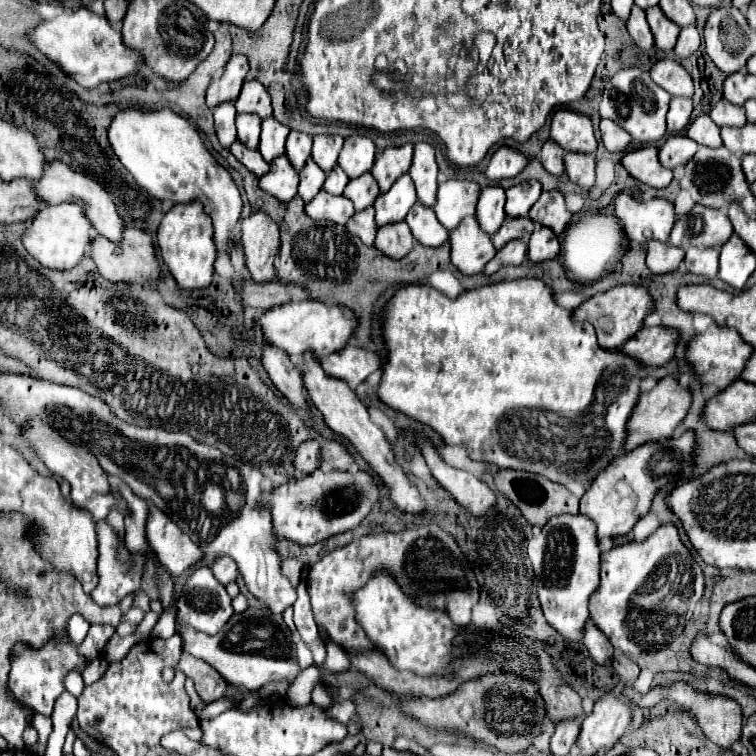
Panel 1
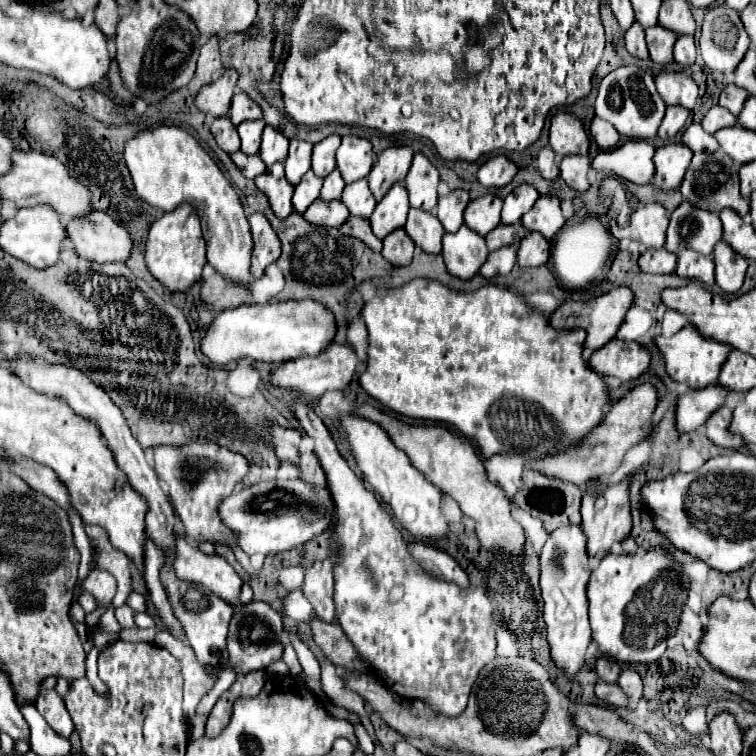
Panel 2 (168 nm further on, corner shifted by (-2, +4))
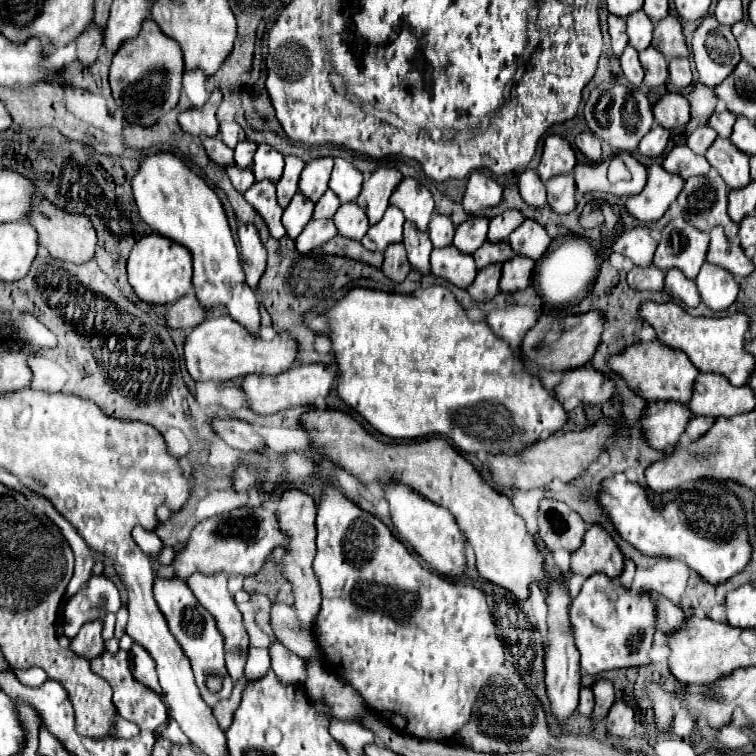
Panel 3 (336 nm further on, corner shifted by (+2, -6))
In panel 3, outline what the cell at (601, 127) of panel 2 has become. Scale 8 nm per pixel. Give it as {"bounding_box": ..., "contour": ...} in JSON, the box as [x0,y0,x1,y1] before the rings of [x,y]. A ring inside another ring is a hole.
{"bounding_box":[576,132,602,162],"contour":[[[584,132],[584,134],[578,134],[576,136],[576,146],[578,150],[592,162],[598,162],[600,156],[602,156],[602,142],[596,134],[592,132]]]}

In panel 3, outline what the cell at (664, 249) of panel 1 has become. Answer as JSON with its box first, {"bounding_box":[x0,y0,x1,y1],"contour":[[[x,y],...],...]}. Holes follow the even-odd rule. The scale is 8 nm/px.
{"bounding_box":[628,266,664,290],"contour":[[[648,266],[648,268],[632,268],[628,272],[628,284],[634,290],[662,290],[664,288],[664,270],[656,268],[656,266]]]}

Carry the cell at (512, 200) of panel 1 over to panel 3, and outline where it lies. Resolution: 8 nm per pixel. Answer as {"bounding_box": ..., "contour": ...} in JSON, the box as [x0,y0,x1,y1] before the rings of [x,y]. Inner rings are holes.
{"bounding_box":[488,208,524,242],"contour":[[[516,208],[498,214],[496,218],[490,220],[488,240],[490,240],[490,242],[506,240],[506,238],[518,228],[518,224],[522,224],[522,222],[524,222],[524,214],[520,214],[520,210],[516,210]]]}

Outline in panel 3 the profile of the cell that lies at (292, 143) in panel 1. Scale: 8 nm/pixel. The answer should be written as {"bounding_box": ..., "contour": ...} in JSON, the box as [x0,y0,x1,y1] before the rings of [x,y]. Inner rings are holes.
{"bounding_box":[276,156,304,208],"contour":[[[286,156],[286,166],[284,166],[284,174],[282,178],[276,182],[278,188],[278,204],[282,208],[288,206],[288,202],[292,200],[292,196],[298,192],[298,182],[300,182],[300,172],[304,170],[304,160],[300,160],[298,156]]]}

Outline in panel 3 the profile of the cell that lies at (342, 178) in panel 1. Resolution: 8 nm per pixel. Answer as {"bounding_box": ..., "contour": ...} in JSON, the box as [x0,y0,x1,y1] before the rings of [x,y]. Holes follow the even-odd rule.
{"bounding_box":[314,190,340,218],"contour":[[[326,190],[326,194],[316,202],[314,218],[332,218],[334,212],[338,210],[338,206],[340,206],[338,196],[332,190]]]}

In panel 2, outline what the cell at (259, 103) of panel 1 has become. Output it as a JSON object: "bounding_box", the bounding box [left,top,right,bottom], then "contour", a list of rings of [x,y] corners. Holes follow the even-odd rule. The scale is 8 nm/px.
{"bounding_box":[230,92,262,126],"contour":[[[236,92],[230,108],[230,120],[238,126],[246,120],[258,120],[258,118],[262,118],[260,108],[250,100],[250,96],[244,92]]]}

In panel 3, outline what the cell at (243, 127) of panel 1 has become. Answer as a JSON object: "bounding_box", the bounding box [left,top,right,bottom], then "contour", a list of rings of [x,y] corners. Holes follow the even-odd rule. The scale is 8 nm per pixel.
{"bounding_box":[234,140,256,168],"contour":[[[242,140],[238,142],[238,146],[234,148],[234,162],[238,168],[248,168],[252,164],[252,158],[254,158],[254,152],[256,152],[256,144],[250,142],[250,140]]]}

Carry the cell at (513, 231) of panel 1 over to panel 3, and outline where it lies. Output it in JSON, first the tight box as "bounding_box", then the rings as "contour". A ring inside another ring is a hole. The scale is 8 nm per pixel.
{"bounding_box":[474,240,514,268],"contour":[[[508,240],[500,242],[500,244],[492,244],[492,242],[484,242],[480,250],[474,252],[474,260],[476,260],[476,266],[478,268],[484,268],[492,262],[506,262],[514,256]]]}

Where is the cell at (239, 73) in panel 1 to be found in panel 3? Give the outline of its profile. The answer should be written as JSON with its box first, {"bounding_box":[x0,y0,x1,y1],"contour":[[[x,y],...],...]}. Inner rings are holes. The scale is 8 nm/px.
{"bounding_box":[178,88,222,138],"contour":[[[216,88],[202,108],[190,108],[190,110],[182,112],[178,116],[178,122],[184,128],[184,132],[188,132],[192,136],[200,136],[200,138],[216,136],[220,130],[220,124],[216,120],[216,110],[218,110],[220,102],[222,102],[222,90]]]}

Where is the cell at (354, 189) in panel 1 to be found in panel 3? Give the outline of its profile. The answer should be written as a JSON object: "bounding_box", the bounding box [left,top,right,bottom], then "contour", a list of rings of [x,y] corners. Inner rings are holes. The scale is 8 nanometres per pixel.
{"bounding_box":[332,202,370,240],"contour":[[[356,202],[342,204],[336,210],[336,216],[332,220],[334,220],[334,224],[340,230],[338,234],[342,234],[346,238],[352,238],[352,240],[360,240],[368,232],[368,228],[370,228],[366,212]]]}

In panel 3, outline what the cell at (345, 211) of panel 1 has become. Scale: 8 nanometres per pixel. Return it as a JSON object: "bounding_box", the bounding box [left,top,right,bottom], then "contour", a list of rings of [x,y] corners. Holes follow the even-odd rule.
{"bounding_box":[296,220,336,252],"contour":[[[310,220],[304,226],[304,232],[296,238],[296,248],[300,252],[310,252],[318,246],[322,246],[324,242],[328,242],[330,238],[334,238],[336,226],[332,224],[332,220]]]}

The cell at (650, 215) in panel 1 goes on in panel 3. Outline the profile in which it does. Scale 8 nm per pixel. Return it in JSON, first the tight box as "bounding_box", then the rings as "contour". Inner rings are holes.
{"bounding_box":[612,226,658,266],"contour":[[[636,226],[614,240],[612,252],[628,256],[636,266],[650,266],[656,246],[658,242],[650,236],[650,230],[646,226]]]}

